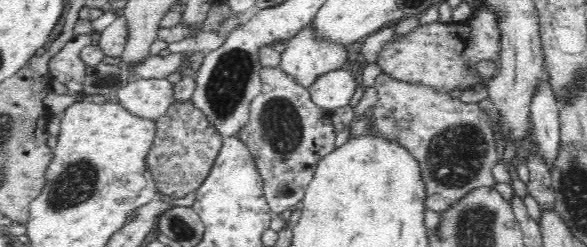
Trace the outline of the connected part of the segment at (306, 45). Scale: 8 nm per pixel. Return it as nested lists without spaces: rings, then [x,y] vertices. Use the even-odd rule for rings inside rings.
[[[309,25],[285,45],[277,68],[302,88],[327,72],[344,68],[349,58],[346,45],[315,40]]]

